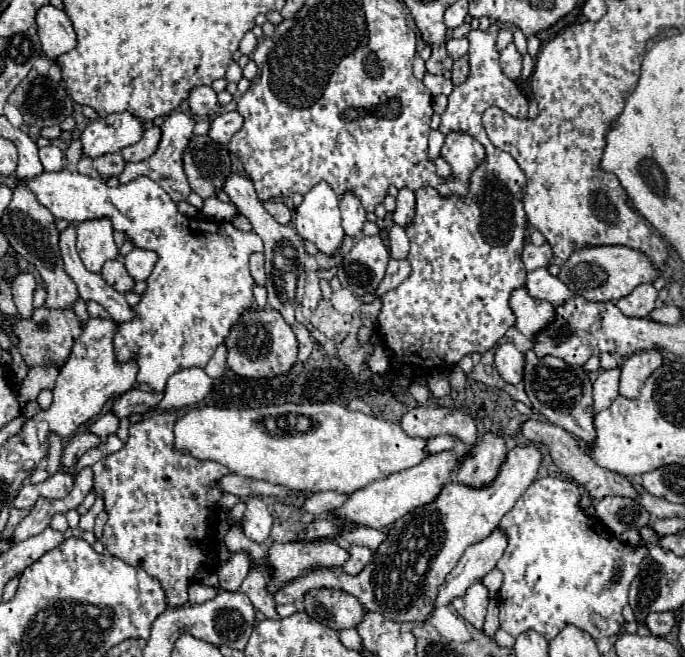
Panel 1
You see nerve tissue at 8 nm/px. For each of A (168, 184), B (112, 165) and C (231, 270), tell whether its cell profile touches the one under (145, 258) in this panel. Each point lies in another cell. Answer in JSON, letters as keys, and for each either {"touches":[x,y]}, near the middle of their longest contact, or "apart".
{"A":"apart","B":"apart","C":{"touches":[155,262]}}

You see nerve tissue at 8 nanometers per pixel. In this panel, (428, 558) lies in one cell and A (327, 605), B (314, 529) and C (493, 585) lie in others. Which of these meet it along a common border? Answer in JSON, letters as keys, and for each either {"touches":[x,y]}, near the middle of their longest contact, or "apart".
{"A":{"touches":[334,588]},"B":{"touches":[420,505]},"C":"apart"}

